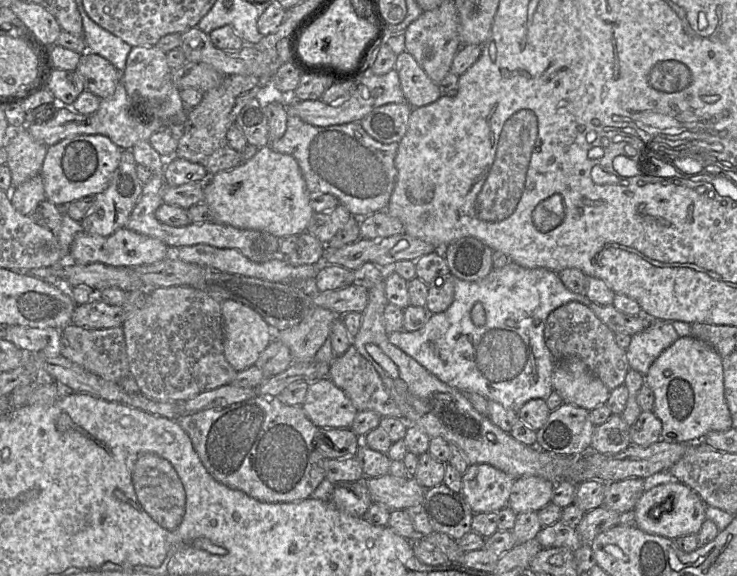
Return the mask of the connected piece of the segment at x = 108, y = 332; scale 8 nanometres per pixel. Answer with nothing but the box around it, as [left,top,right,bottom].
[60,323,130,383]

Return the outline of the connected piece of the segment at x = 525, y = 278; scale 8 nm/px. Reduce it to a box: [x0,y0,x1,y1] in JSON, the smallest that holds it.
[389,261,589,413]

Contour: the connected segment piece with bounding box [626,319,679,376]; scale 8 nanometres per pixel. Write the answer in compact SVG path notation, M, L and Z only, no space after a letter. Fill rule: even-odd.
M650 319L645 330L631 336L626 349L630 369L645 376L654 360L678 338L670 321Z

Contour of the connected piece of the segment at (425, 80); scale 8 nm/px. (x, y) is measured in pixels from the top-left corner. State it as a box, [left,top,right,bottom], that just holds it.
[394,51,441,108]

